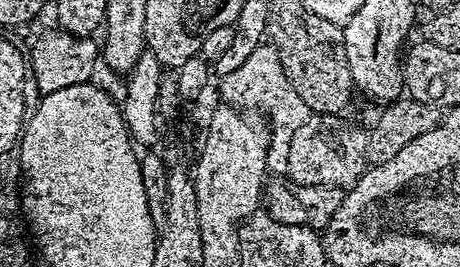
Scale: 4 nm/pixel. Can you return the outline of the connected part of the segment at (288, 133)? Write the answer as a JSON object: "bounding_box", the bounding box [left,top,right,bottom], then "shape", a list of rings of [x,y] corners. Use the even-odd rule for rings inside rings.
{"bounding_box":[221,45,312,177],"shape":[[[261,45],[248,57],[248,61],[236,69],[235,72],[221,76],[222,95],[227,104],[238,109],[244,107],[255,107],[258,111],[263,111],[270,118],[268,130],[270,135],[270,147],[267,150],[267,172],[275,176],[282,177],[287,174],[288,169],[288,149],[291,148],[292,137],[296,134],[296,129],[308,122],[312,116],[308,105],[300,99],[299,94],[289,83],[285,76],[284,65],[280,61],[280,53],[273,45]]]}

